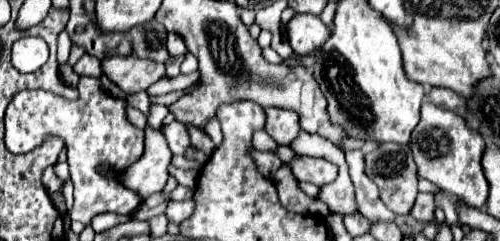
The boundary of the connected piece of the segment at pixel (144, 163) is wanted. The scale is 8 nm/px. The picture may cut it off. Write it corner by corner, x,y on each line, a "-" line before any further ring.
146,128
146,148
140,160
124,172
124,184
136,188
142,198
148,198
154,192
160,192
168,180
168,164
172,152
162,136
162,132

